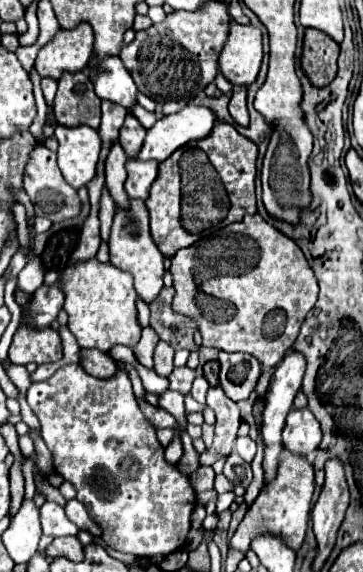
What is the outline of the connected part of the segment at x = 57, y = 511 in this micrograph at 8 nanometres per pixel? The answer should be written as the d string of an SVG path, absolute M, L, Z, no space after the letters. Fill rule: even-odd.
M46 501L40 507L40 521L42 521L44 535L50 535L50 537L76 535L80 531L70 519L66 519L64 507L60 507L58 503L52 503L52 501Z

